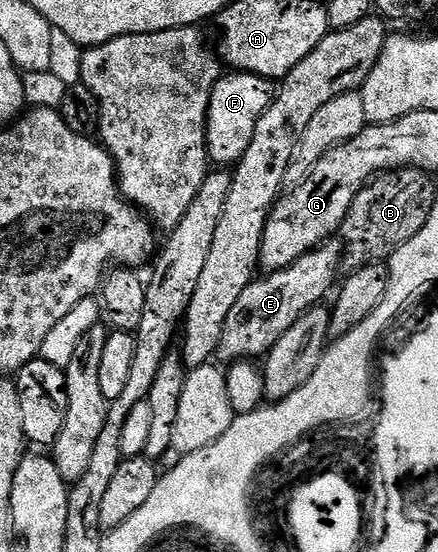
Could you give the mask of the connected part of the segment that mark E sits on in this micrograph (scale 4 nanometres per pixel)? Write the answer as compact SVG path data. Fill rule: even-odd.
M323 244L300 256L300 260L296 260L288 268L262 276L266 278L255 277L247 282L236 304L232 304L228 320L224 320L216 351L217 361L233 364L265 356L274 347L276 340L280 340L280 336L284 336L284 332L288 332L288 328L292 328L292 324L300 320L302 314L323 301L322 297L330 290L330 273L334 266L336 270L335 247L333 250L330 244Z

